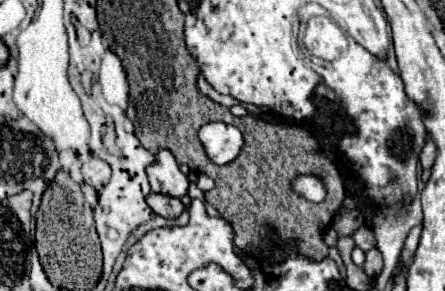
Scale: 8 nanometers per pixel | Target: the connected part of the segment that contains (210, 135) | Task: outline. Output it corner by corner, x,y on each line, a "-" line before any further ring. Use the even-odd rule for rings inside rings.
225,122
205,124
199,130
199,140
207,155
216,155
216,159
222,159
226,164
238,156
244,143
241,132

